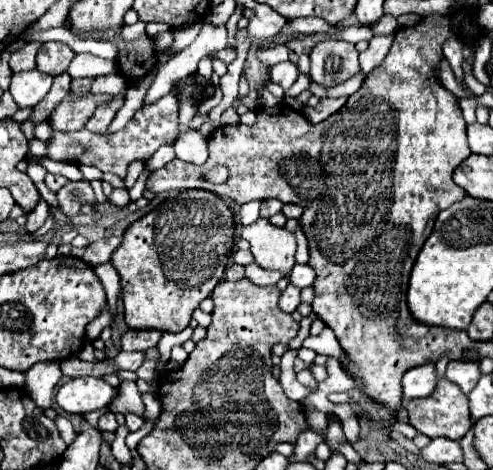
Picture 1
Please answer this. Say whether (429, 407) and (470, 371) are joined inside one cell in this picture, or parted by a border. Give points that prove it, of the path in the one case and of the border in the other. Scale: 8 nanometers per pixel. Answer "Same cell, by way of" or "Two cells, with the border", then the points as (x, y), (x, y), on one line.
Two cells, with the border (445, 377), (449, 379), (449, 381), (452, 381), (454, 384), (457, 384), (466, 394), (468, 394)

